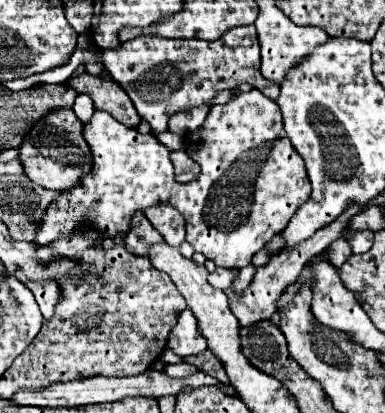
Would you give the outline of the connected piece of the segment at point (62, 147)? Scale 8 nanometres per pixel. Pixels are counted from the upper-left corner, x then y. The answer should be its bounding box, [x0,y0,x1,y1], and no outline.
[19,108,91,192]

